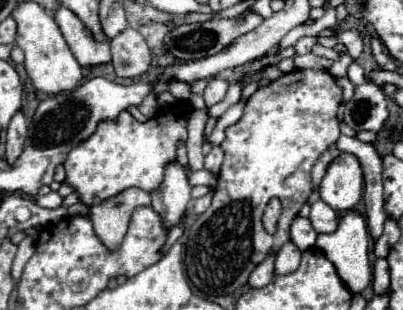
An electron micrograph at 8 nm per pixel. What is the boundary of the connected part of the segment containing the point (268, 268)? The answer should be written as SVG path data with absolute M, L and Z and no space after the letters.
M268 253L266 259L252 271L252 275L248 279L250 287L266 287L272 281L272 277L274 277L274 259L276 259L276 255Z

